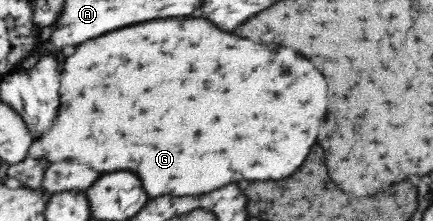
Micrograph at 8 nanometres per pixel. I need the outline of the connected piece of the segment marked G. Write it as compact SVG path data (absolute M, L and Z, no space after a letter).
M166 18L166 20L150 20L144 24L128 26L90 42L78 46L78 50L66 58L62 66L62 108L56 125L40 140L34 140L28 156L47 158L51 162L62 162L66 158L78 158L90 162L98 172L116 172L116 170L134 170L148 196L194 196L218 190L226 184L240 180L282 180L292 176L308 158L312 146L318 142L318 134L322 124L326 122L328 112L328 88L324 76L318 68L298 54L292 48L278 48L272 44L258 44L248 38L242 38L232 32L220 30L210 20L194 20L194 18Z

